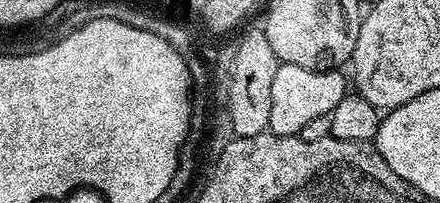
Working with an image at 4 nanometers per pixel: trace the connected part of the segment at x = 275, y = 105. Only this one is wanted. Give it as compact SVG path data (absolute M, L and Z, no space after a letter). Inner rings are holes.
M282 63L278 67L278 75L274 75L270 91L269 130L283 137L294 137L313 118L330 115L350 89L349 82L346 77L344 82L342 74L334 69L307 69Z

